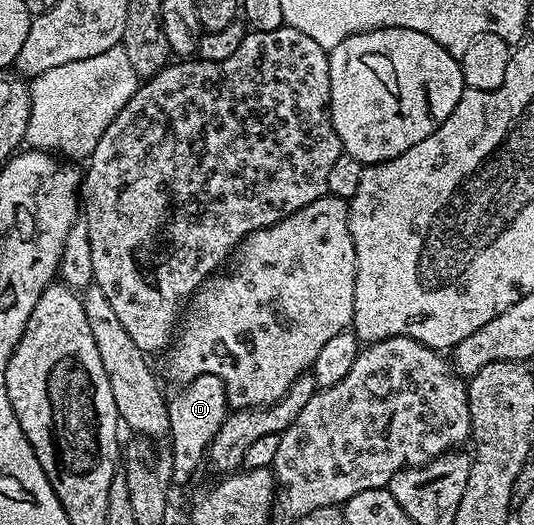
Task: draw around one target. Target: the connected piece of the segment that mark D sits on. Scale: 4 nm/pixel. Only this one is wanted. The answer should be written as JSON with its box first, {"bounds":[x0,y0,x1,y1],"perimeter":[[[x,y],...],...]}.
{"bounds":[169,375,230,483],"perimeter":[[[200,375],[169,395],[170,476],[174,483],[188,483],[205,461],[206,449],[230,413],[226,387],[216,375]]]}

